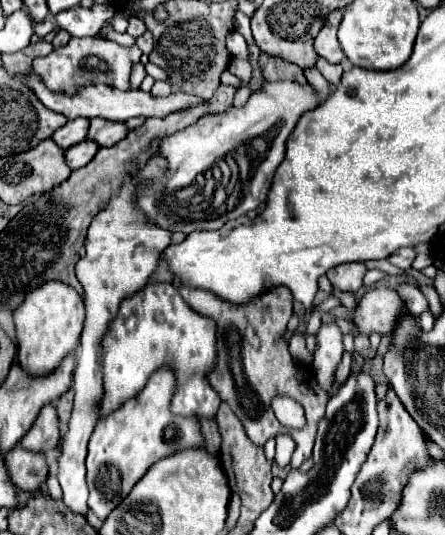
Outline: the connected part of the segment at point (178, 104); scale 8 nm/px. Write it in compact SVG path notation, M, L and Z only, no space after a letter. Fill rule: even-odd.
M28 74L22 78L22 82L26 86L30 86L34 90L34 94L40 98L40 102L54 110L54 112L60 112L64 114L68 120L74 120L74 118L106 118L106 120L128 120L132 116L158 116L158 118L164 118L168 116L170 112L178 112L178 110L188 110L192 106L200 106L202 102L206 102L204 98L198 98L198 96L190 96L190 94L184 94L182 90L176 90L168 96L154 96L150 92L144 92L144 90L128 90L128 92L122 92L122 90L116 90L108 84L96 84L96 86L86 86L82 90L78 90L74 96L66 96L66 94L60 94L60 92L50 92L40 76L36 74ZM84 114L98 114L98 116L84 116Z

